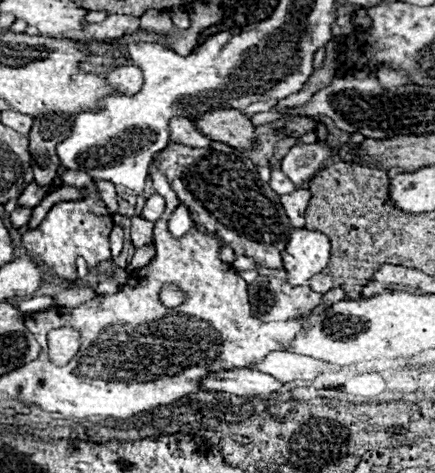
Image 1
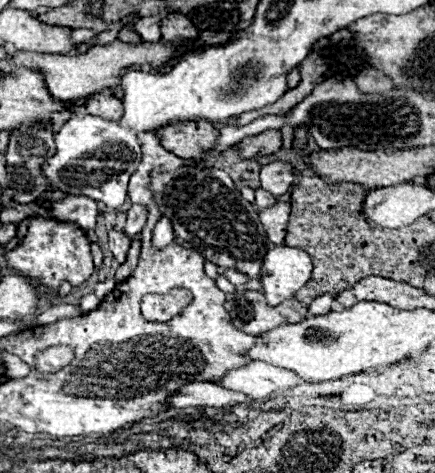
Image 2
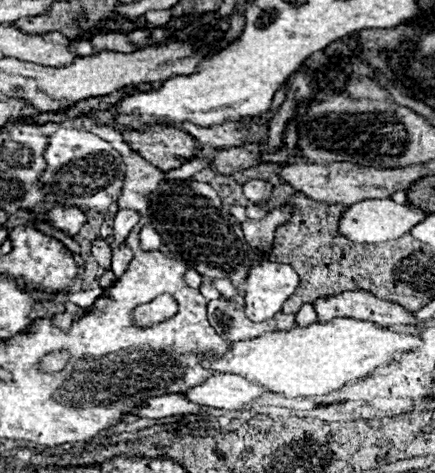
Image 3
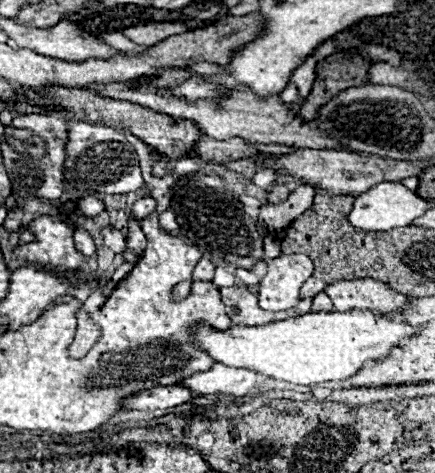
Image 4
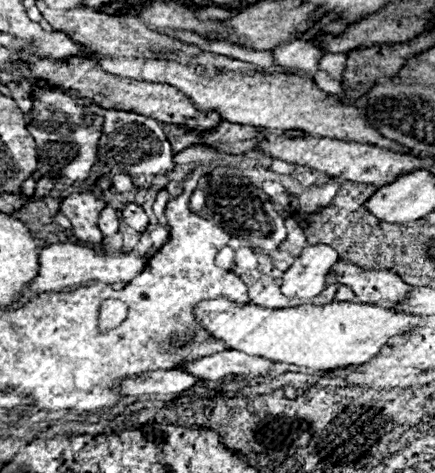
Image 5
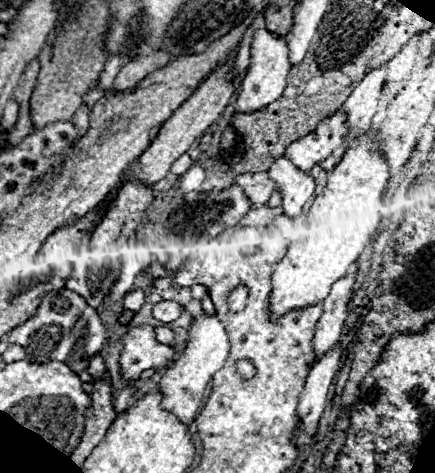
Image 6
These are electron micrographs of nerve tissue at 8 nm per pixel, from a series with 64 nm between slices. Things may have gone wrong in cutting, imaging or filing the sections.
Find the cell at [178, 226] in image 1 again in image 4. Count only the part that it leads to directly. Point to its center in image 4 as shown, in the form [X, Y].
[166, 221]

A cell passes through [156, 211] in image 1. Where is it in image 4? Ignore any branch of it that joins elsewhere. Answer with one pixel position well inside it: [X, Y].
[142, 209]

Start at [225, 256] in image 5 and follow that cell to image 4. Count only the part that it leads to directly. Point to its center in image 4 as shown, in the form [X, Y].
[205, 271]

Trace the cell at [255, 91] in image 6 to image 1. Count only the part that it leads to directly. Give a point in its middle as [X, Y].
[429, 190]

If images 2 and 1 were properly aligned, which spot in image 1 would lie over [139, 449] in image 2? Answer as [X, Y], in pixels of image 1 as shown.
[152, 431]

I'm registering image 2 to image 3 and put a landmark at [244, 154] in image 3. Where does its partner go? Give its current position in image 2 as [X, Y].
[258, 142]

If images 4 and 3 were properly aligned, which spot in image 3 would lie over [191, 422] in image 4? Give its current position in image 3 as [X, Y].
[174, 433]

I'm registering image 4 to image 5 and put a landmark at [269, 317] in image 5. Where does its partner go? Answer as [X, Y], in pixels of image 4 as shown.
[247, 331]

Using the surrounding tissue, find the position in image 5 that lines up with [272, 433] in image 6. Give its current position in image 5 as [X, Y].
[72, 364]

